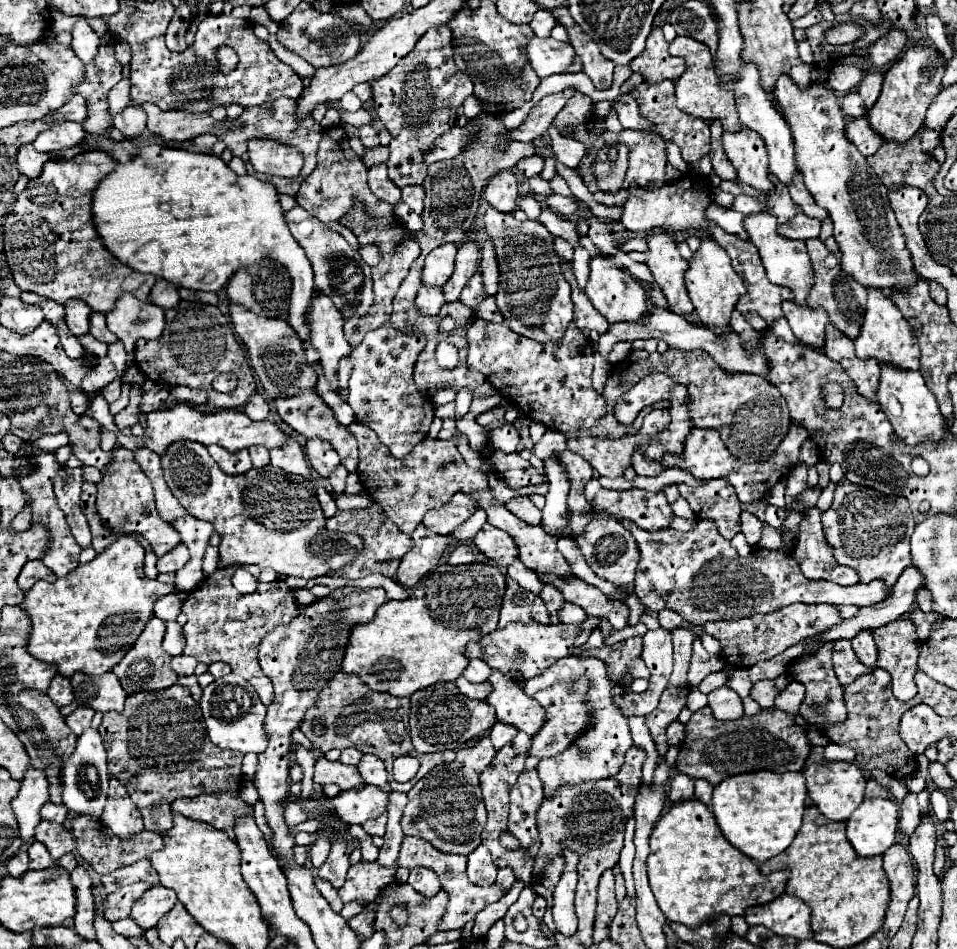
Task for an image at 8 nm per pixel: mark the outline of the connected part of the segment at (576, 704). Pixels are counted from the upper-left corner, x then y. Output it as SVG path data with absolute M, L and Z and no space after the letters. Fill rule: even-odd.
M577 679L571 683L557 683L551 689L539 691L535 695L535 699L543 705L545 711L545 723L543 727L533 735L531 739L531 747L529 747L529 757L553 757L561 751L565 751L569 747L569 743L583 731L585 723L587 723L587 707L583 705L583 695L587 693L589 681L587 679ZM553 703L553 705L551 705Z

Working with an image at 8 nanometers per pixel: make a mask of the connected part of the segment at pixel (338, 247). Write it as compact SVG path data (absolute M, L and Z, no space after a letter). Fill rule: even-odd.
M295 207L285 213L287 225L297 239L297 243L305 249L313 271L315 271L315 287L331 287L331 297L337 299L343 307L339 311L349 315L365 315L373 305L373 281L371 281L371 267L361 259L359 251L355 251L341 233L329 229L325 223L309 215L303 207Z

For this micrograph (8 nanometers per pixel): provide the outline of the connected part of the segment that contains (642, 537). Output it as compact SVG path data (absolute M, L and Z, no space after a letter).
M617 517L633 535L641 551L641 561L635 575L635 593L639 601L651 609L673 609L679 615L683 615L685 621L693 625L703 625L707 621L719 621L719 619L743 619L751 617L755 613L769 613L777 611L791 603L829 603L829 605L873 605L891 593L891 587L887 587L881 579L875 579L875 583L855 583L851 587L839 587L837 583L827 583L825 579L811 581L803 579L803 573L799 571L799 565L789 553L783 551L771 551L771 549L753 549L749 557L739 557L737 551L729 545L723 535L719 535L715 523L711 519L697 519L695 527L691 531L675 531L675 529L663 529L663 531L643 531L635 527L631 521Z

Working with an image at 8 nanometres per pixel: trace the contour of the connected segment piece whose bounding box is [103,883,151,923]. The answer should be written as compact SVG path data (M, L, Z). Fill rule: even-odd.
M135 883L135 885L121 887L119 891L107 895L105 901L103 901L103 915L105 915L105 919L109 919L109 921L113 923L113 921L119 921L119 919L129 917L133 903L135 903L135 901L143 895L143 891L149 889L149 887L151 887L149 883Z

